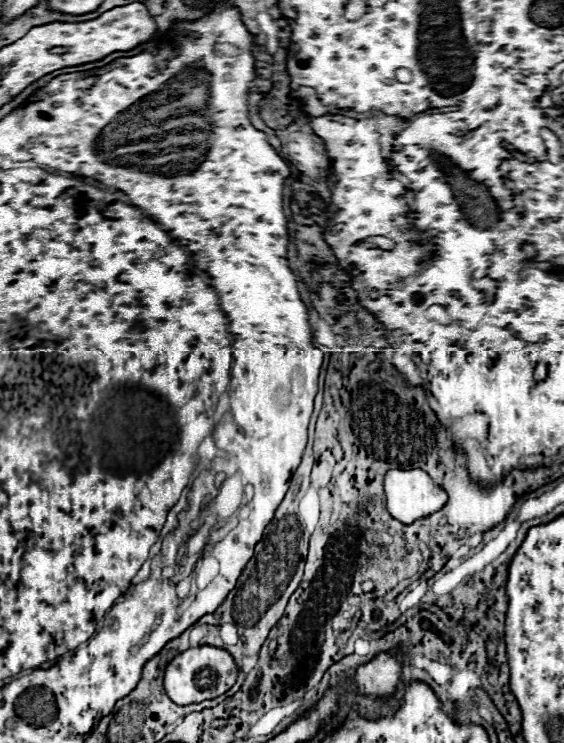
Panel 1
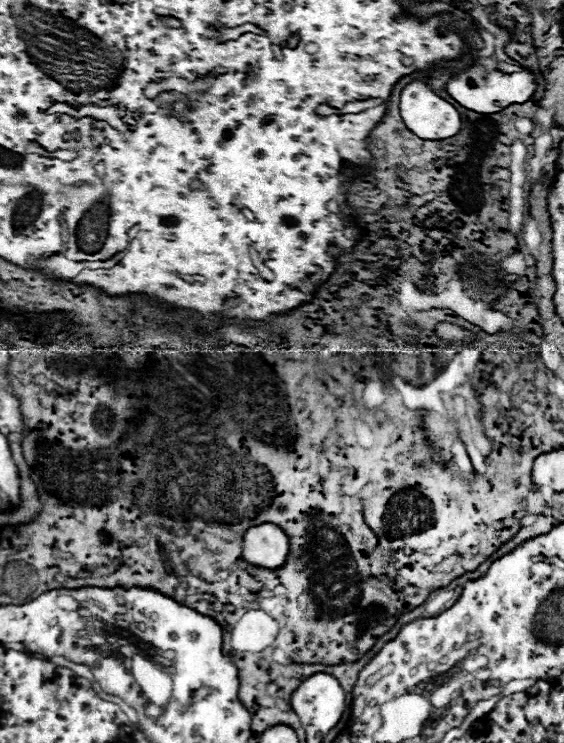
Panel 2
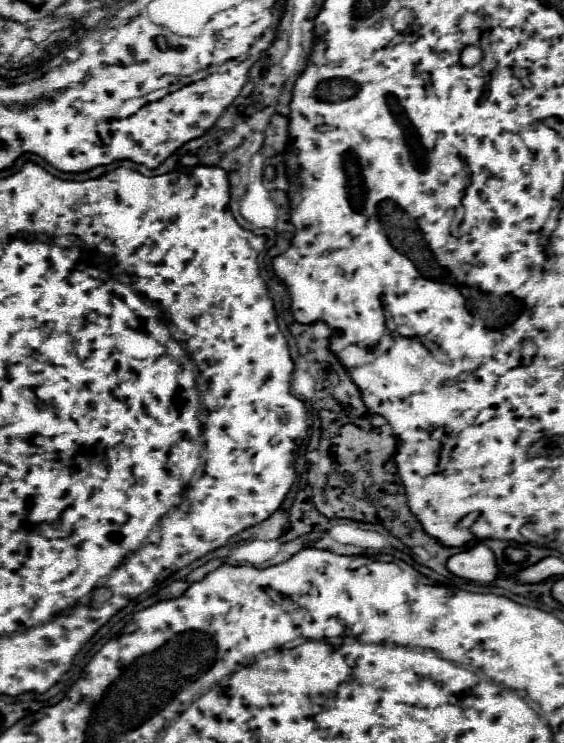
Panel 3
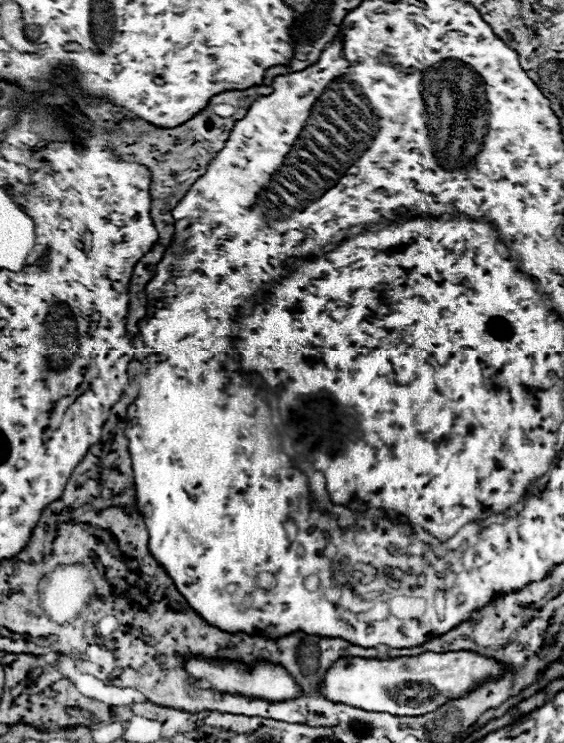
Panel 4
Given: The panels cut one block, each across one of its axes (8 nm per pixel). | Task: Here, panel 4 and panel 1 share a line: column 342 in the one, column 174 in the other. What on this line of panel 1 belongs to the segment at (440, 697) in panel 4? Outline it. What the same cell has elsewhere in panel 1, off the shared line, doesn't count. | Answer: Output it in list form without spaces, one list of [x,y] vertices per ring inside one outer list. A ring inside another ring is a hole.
[[[214,646],[188,648],[186,652],[178,654],[168,664],[168,668],[164,672],[164,690],[166,690],[168,698],[178,706],[198,704],[204,700],[212,700],[212,698],[224,694],[228,688],[232,688],[232,684],[236,682],[236,674],[238,674],[238,668],[226,650],[214,648]]]

